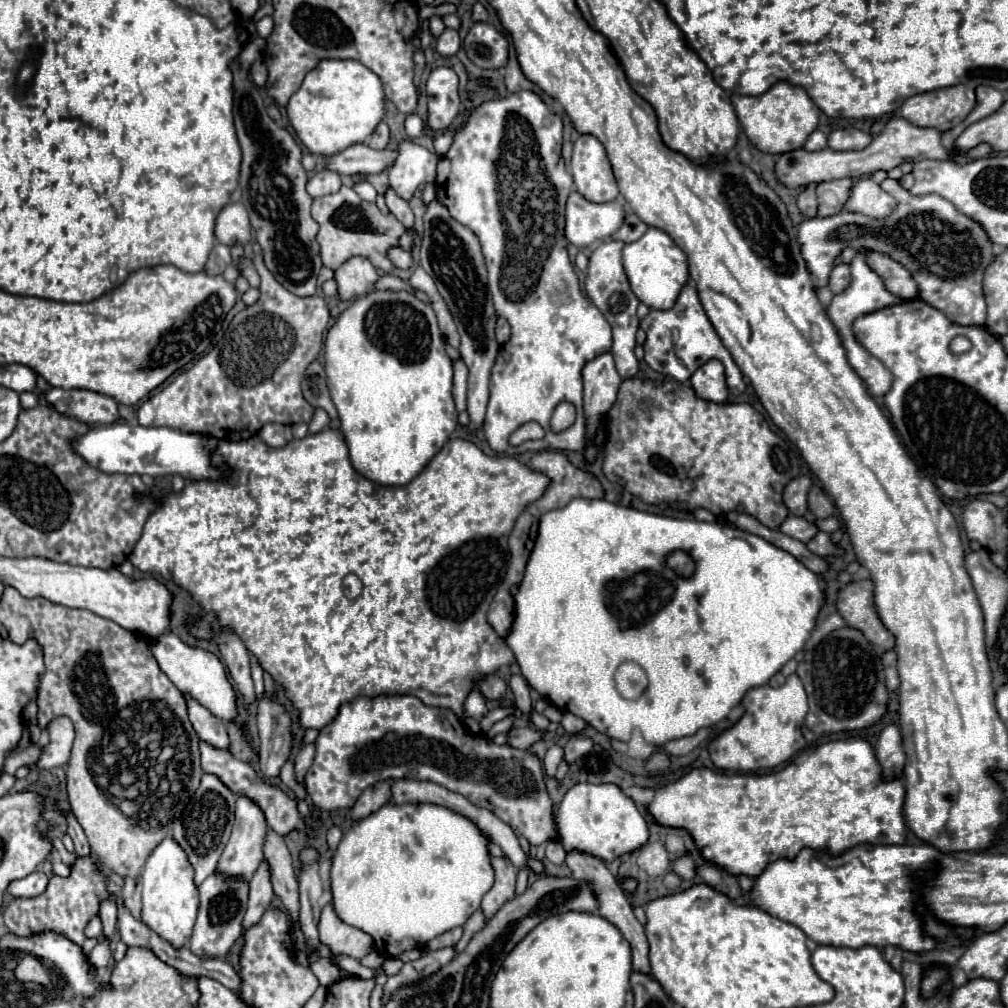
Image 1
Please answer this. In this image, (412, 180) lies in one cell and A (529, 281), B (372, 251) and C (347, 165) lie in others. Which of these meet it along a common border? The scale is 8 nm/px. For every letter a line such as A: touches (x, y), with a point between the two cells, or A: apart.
A: touches (436, 170)
B: apart
C: touches (395, 159)

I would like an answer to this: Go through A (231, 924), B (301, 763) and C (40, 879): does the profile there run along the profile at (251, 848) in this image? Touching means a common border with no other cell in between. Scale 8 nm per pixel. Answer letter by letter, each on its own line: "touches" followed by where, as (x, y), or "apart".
A: touches (232, 876)
B: apart
C: apart

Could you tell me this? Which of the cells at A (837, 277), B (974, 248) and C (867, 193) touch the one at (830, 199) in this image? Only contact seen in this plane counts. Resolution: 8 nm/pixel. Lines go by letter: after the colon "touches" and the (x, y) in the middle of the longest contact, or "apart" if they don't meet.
A: apart
B: touches (831, 215)
C: touches (849, 194)

